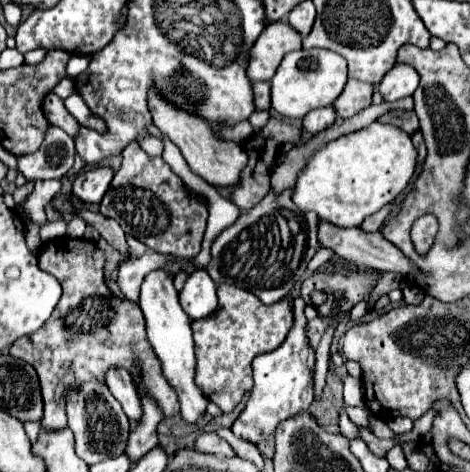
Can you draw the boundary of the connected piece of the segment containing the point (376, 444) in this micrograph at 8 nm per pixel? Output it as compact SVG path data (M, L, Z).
M358 428L358 430L360 430L362 440L368 444L370 452L372 452L372 454L376 454L376 456L386 456L386 452L394 446L394 442L392 442L392 440L380 440L380 438L376 438L374 434L370 434L366 428Z

